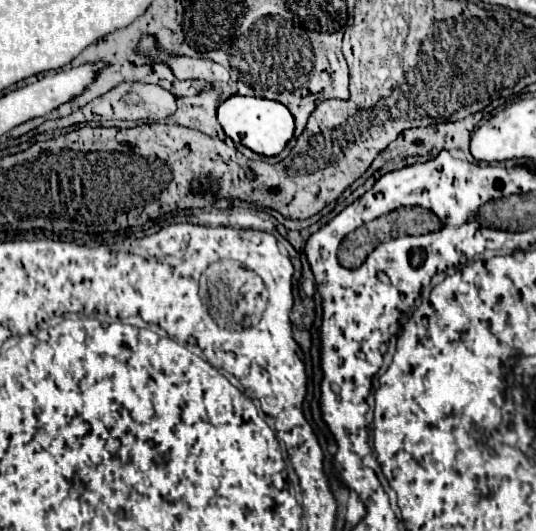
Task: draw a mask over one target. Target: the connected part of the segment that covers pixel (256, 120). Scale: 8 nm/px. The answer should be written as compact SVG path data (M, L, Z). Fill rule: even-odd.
M238 95L228 97L218 105L218 123L234 143L242 143L254 153L268 157L282 153L282 149L286 147L286 143L292 139L294 133L292 113L284 105L278 105L278 101L260 97L238 97Z

